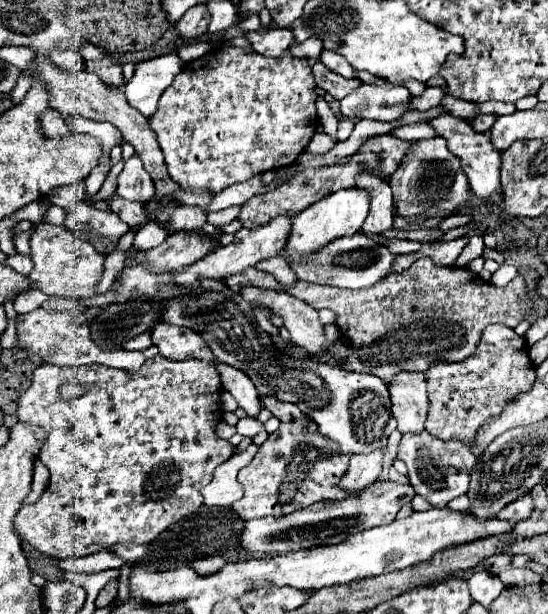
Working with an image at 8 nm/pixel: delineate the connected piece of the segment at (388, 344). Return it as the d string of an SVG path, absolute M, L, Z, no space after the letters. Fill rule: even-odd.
M420 258L414 262L408 270L400 274L388 274L382 278L382 282L376 282L370 288L362 290L342 290L342 288L330 288L330 286L314 286L308 282L294 282L286 290L288 294L302 298L306 304L320 306L320 308L330 308L338 314L336 324L346 340L352 342L354 352L342 362L346 370L354 372L364 372L364 374L374 374L382 378L384 382L390 382L390 378L398 370L412 370L412 372L426 372L428 370L428 360L448 360L448 362L458 362L468 358L482 336L482 330L488 324L506 324L510 328L516 328L518 322L524 320L526 314L532 312L532 300L528 298L528 290L524 284L522 276L516 276L512 282L508 282L504 288L498 288L482 278L478 278L472 270L468 268L450 268L436 264L432 258ZM420 350L438 350L438 356L420 356Z

